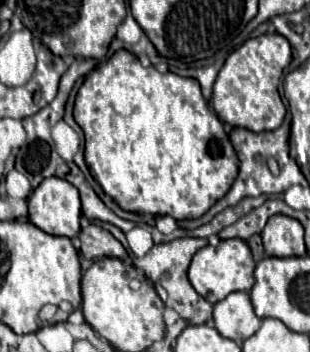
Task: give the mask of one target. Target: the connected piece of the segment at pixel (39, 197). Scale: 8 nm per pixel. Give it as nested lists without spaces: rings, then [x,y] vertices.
[[[59,177],[43,179],[27,197],[29,221],[49,235],[77,237],[81,225],[81,201],[79,191]]]

